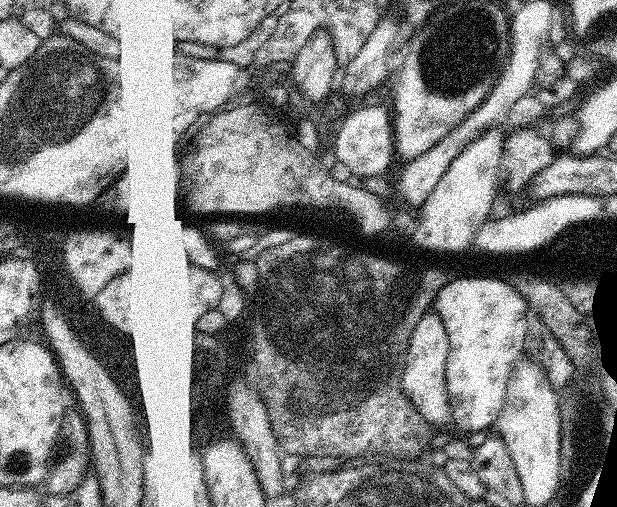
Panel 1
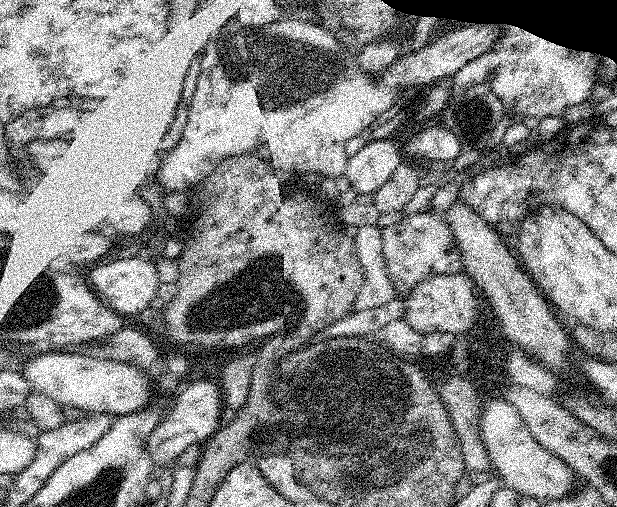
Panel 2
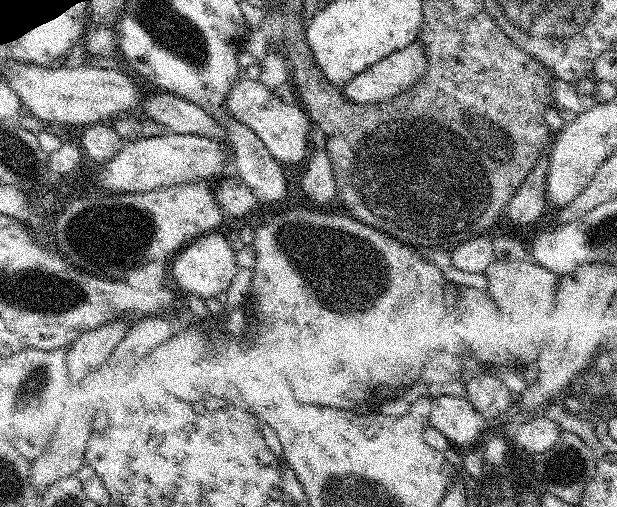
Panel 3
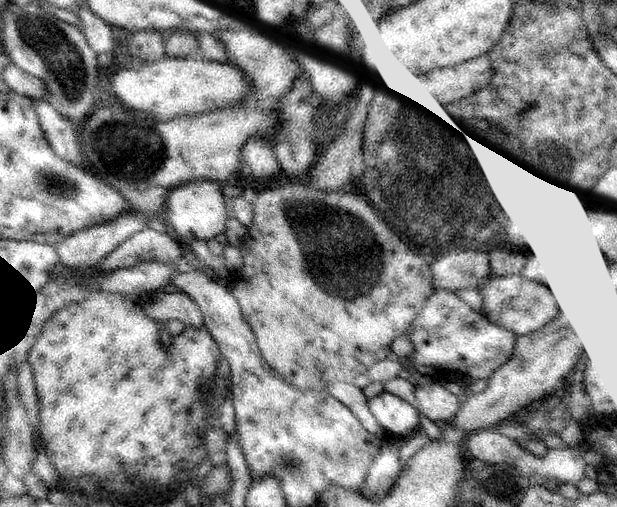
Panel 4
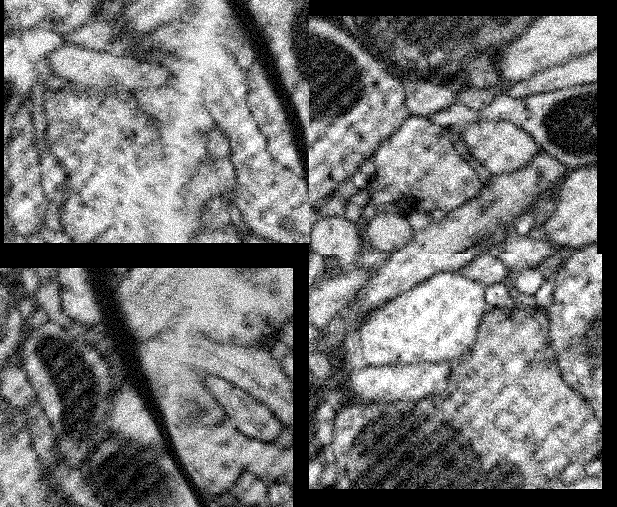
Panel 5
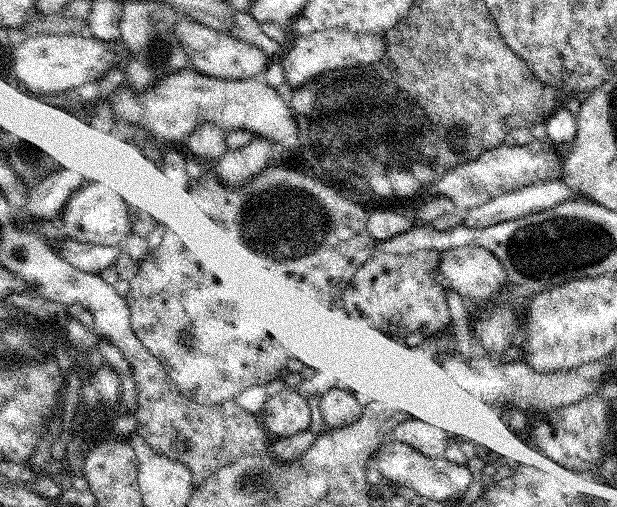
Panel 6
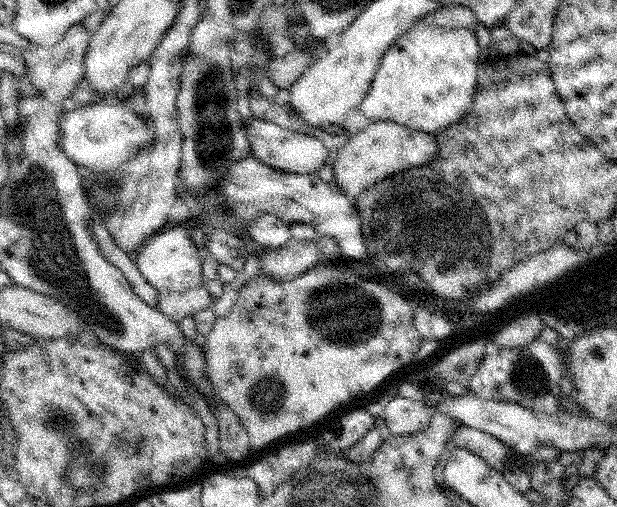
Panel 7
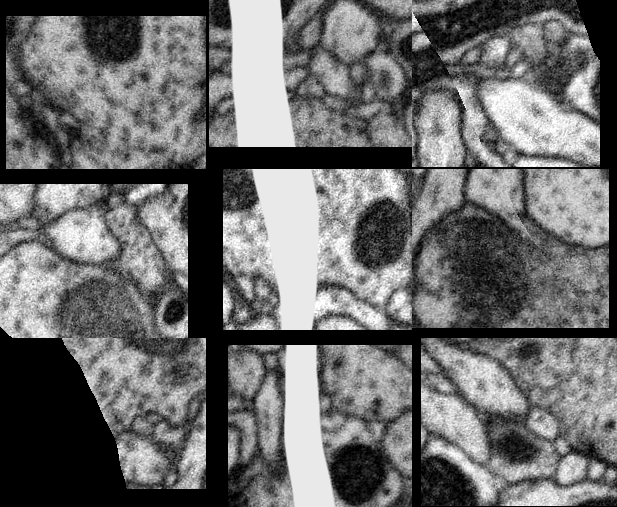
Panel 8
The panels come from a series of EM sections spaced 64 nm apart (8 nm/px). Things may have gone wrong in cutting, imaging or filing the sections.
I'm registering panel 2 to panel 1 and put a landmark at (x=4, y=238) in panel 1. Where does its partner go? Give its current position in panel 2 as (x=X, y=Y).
(x=461, y=157)

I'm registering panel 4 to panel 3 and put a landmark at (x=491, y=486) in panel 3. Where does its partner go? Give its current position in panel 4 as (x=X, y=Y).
(x=421, y=484)

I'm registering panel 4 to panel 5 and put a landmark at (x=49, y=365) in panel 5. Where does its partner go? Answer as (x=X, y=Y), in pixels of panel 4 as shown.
(x=35, y=47)

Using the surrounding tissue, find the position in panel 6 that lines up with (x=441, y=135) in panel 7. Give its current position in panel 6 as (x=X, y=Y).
(x=380, y=41)

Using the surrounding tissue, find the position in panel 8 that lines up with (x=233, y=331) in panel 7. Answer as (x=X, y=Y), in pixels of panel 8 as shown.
(x=317, y=119)

